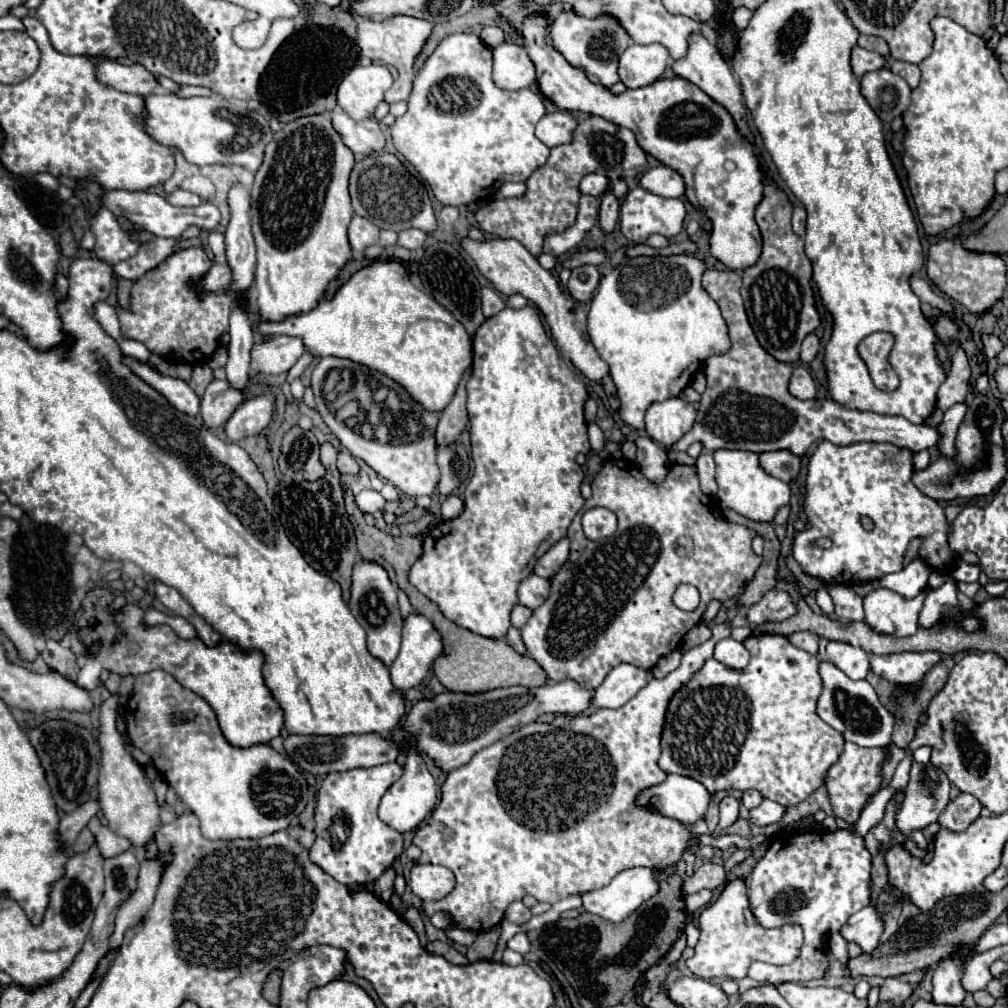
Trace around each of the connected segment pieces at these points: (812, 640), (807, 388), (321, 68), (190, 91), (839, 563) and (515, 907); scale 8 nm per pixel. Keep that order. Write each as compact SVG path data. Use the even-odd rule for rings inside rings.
M795 632L789 636L791 644L795 644L797 648L805 650L805 652L811 652L811 654L817 654L817 636L811 634L811 632Z
M797 366L793 376L791 376L791 384L789 384L789 392L801 400L809 400L815 398L815 382L811 378L811 374L803 368Z
M309 24L291 34L275 52L271 64L261 76L259 100L281 124L301 116L329 112L337 104L335 92L343 74L347 74L357 64L357 58L359 46L353 38L333 26Z
M179 86L173 94L189 98L189 96L211 96L213 92L209 88L201 88L201 86Z
M829 440L819 442L815 454L807 464L807 480L805 480L805 514L809 526L795 536L793 558L799 562L801 570L813 578L819 578L823 584L865 584L883 578L885 574L899 572L903 568L903 558L909 546L909 540L921 538L919 558L931 570L941 574L951 574L957 564L957 554L949 548L951 524L945 518L945 510L931 498L923 496L915 484L911 482L913 468L913 452L903 450L883 442L855 442L849 446L837 446ZM861 516L873 520L873 530L865 530L861 526ZM827 536L831 538L831 548L817 548L813 540Z
M513 902L513 904L507 908L505 918L507 918L509 922L521 926L521 924L527 924L527 922L529 922L531 912L529 912L529 908L527 908L523 902Z

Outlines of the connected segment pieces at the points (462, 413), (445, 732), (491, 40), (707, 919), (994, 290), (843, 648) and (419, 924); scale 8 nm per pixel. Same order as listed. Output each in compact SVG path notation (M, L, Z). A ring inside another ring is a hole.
M469 372L463 376L455 398L451 400L451 404L443 410L439 426L437 426L437 446L447 446L447 444L455 444L455 440L459 440L459 436L463 434L465 426L467 426L467 408L465 408L465 400L467 400L467 392L465 392L465 382L469 380Z
M563 680L539 688L511 686L483 694L443 692L431 700L417 702L411 714L407 714L407 718L403 720L403 726L415 738L419 752L429 754L441 770L451 772L455 768L465 766L471 756L481 748L535 722L537 716L545 712L577 716L591 706L591 700L593 690L583 688L575 680Z
M485 26L479 34L479 38L489 46L489 48L495 48L503 42L503 30L499 26Z
M731 880L719 900L707 906L699 916L701 938L695 946L695 956L687 960L687 968L699 978L731 978L741 980L747 976L751 962L761 960L767 964L791 964L799 956L803 944L803 932L799 926L781 926L765 930L757 924L743 880Z
M959 236L941 238L939 242L931 244L927 256L927 276L943 294L979 316L985 314L1003 296L1007 286L1007 268L1003 258L989 252L971 252L963 248Z
M843 642L827 644L827 660L843 670L851 680L863 680L869 672L869 654Z
M407 908L405 914L403 914L403 920L417 932L419 942L425 946L425 944L427 944L427 936L425 936L425 928L423 928L423 920L421 920L419 910L417 910L417 908Z

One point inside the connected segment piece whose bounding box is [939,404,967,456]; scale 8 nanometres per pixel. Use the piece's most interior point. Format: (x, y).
(953, 416)

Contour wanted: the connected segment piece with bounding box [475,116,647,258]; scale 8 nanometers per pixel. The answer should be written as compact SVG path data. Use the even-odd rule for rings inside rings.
M599 116L581 120L573 134L573 142L567 146L555 146L549 160L537 168L527 180L527 192L519 198L493 200L477 210L475 218L483 232L495 234L501 238L519 240L535 258L541 256L543 238L551 232L563 232L577 218L577 204L581 192L577 190L583 176L597 172L603 176L615 176L621 170L629 168L647 168L647 154L637 144L635 134L629 128L621 128Z

